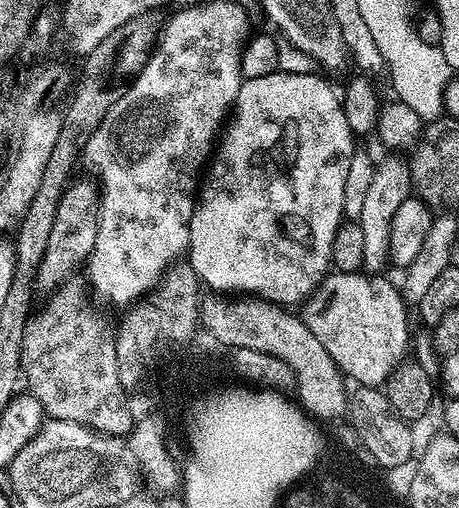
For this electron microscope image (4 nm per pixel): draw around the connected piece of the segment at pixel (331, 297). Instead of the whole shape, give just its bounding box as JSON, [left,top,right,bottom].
[303,270,411,389]

